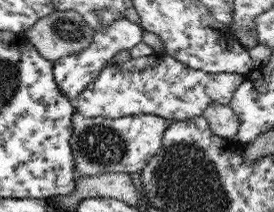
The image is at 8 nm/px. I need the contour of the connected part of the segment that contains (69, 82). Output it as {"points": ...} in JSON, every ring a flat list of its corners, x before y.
{"points":[[125,17,121,20,116,20,113,24,102,28,102,30,95,30,93,40,90,41,87,48,77,54,70,54,54,61,53,75,57,87,65,93,67,99,76,101,81,92,99,76,103,66,113,63,113,58,119,51,130,51,138,42,141,42,144,36,145,33,142,27]]}

